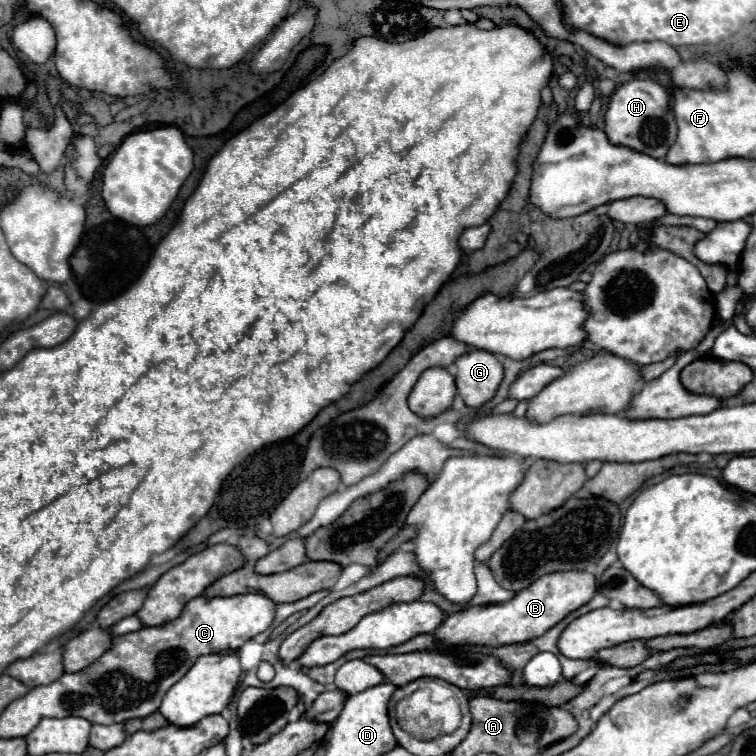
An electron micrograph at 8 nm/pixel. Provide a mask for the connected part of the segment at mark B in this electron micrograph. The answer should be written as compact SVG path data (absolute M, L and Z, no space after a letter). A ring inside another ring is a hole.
M567 570L553 572L537 578L531 586L517 592L517 596L509 602L467 606L455 614L451 614L437 630L435 638L445 644L485 644L485 646L501 646L501 644L517 644L533 640L561 622L569 612L587 604L597 592L597 578L585 570Z

